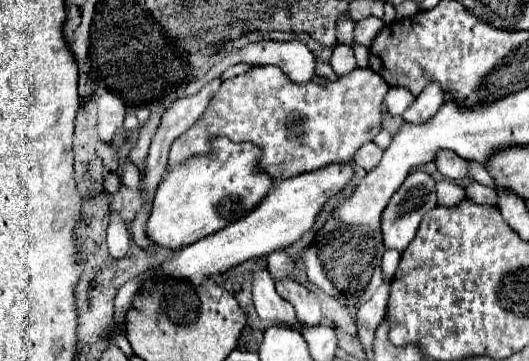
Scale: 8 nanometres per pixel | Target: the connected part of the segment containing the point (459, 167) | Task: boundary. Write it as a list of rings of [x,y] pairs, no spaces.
[[[439,152],[439,156],[435,156],[433,162],[435,162],[437,170],[451,180],[467,180],[469,178],[467,160],[463,160],[455,152]]]

